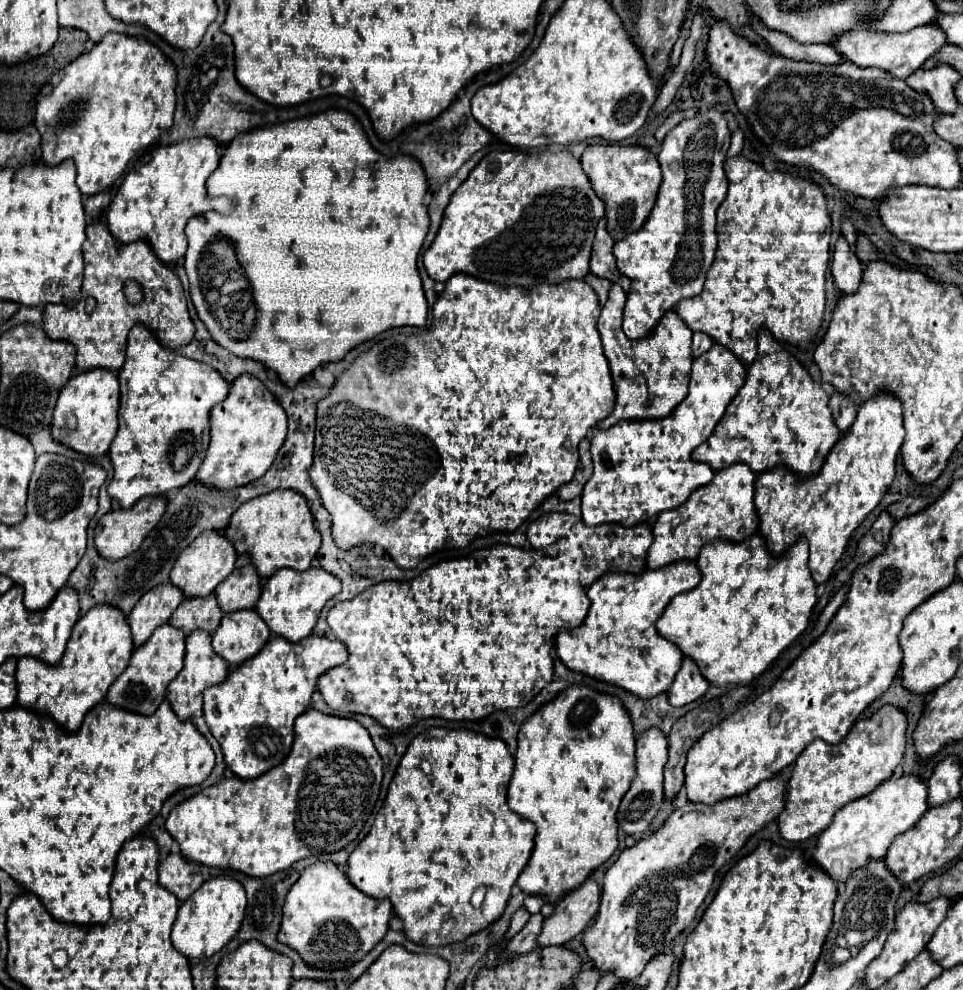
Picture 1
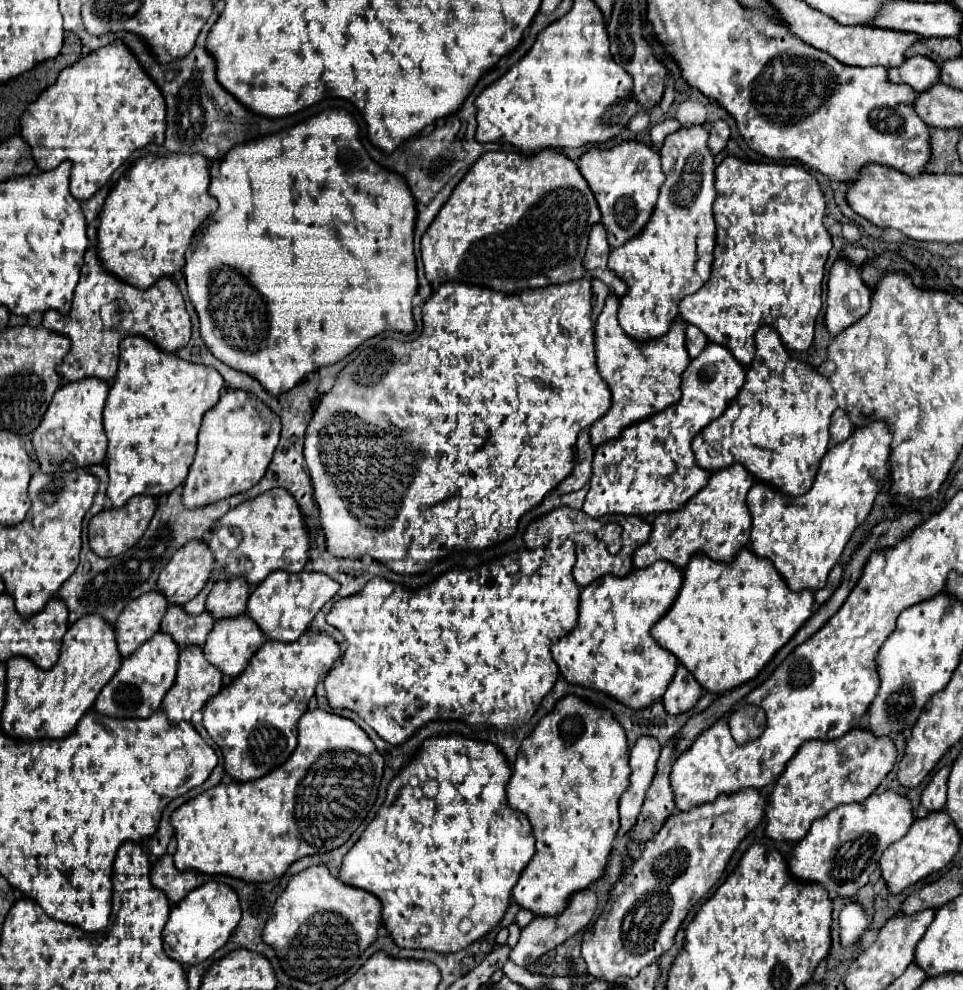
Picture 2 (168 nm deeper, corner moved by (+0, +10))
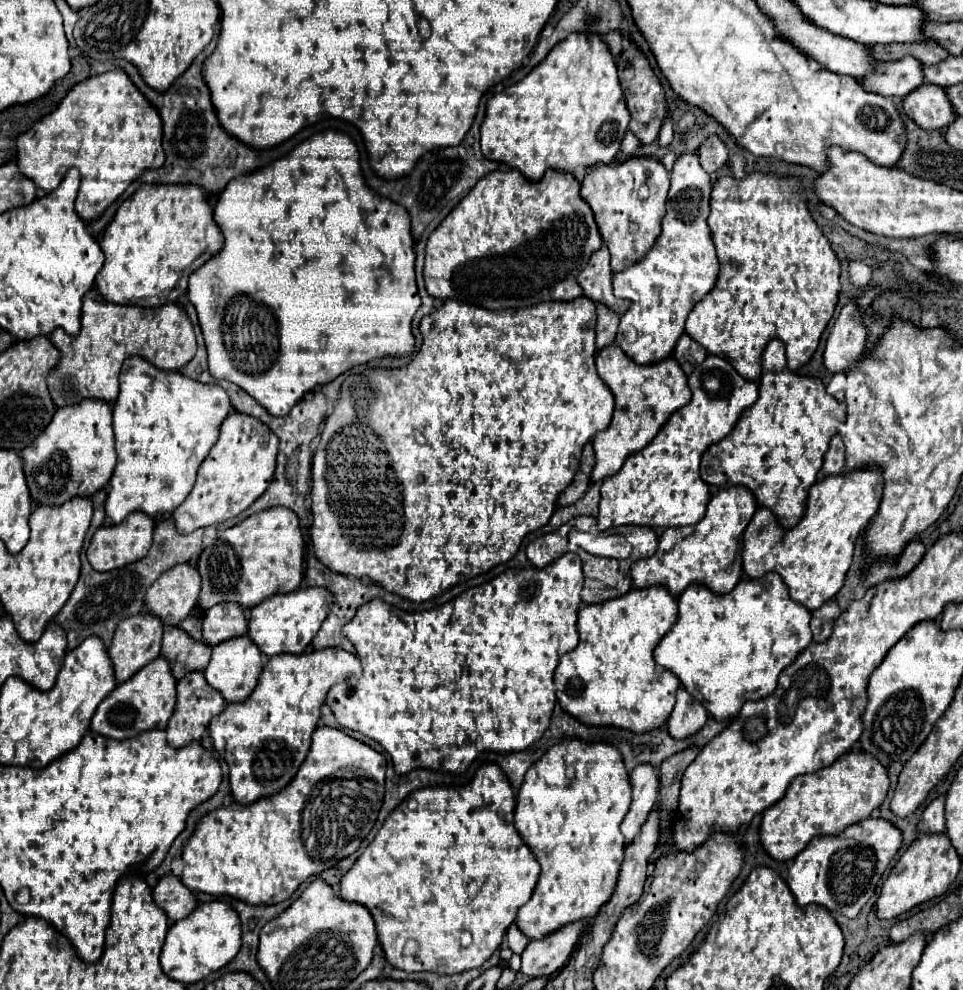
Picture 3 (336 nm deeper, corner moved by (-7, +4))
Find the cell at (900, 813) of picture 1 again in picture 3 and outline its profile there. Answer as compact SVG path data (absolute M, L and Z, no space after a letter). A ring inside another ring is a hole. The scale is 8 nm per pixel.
M868 817L860 823L846 827L838 835L814 837L806 845L806 849L794 857L792 867L788 869L788 887L792 889L798 905L802 905L802 907L816 903L816 905L824 905L826 909L830 909L834 913L842 913L842 915L854 919L862 911L862 907L870 901L870 897L876 893L876 887L878 887L886 867L898 853L900 845L902 845L902 831L896 825L892 825L890 821L874 819L874 817Z

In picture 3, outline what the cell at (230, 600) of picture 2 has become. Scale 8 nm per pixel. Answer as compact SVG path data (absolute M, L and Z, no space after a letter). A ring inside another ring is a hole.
M218 603L204 613L204 641L218 645L220 641L246 635L246 613L238 603Z

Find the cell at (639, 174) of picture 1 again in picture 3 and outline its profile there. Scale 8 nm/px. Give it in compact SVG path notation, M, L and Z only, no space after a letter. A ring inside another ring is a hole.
M632 157L618 165L596 167L582 181L582 197L594 209L602 241L612 255L612 271L618 273L642 259L660 235L660 221L670 189L670 177L664 165L648 157Z

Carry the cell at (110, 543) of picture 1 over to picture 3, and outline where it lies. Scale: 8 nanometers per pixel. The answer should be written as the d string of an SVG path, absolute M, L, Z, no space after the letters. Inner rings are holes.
M134 511L120 525L100 527L94 533L94 537L90 541L90 547L88 547L88 553L86 553L90 565L98 571L110 571L110 569L118 569L122 565L128 565L128 563L134 563L134 561L142 559L152 545L152 531L154 531L154 521L142 511Z

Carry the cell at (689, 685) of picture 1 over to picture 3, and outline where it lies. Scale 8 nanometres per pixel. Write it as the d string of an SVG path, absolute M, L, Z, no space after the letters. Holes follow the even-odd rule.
M684 687L678 689L674 711L670 713L670 719L666 723L666 729L672 737L688 737L696 733L708 719L708 711L704 705L694 699Z

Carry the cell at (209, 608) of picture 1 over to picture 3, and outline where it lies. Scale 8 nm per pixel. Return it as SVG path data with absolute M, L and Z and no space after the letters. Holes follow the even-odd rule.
M166 625L162 639L162 655L172 663L174 677L180 679L190 671L206 669L212 655L212 645L206 641L192 639L180 627Z

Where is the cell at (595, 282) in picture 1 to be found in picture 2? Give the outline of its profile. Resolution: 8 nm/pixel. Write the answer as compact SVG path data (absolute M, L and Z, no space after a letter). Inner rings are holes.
M591 279L591 285L593 285L593 321L597 321L603 305L605 305L605 299L607 299L607 287L603 285L603 281L599 279Z

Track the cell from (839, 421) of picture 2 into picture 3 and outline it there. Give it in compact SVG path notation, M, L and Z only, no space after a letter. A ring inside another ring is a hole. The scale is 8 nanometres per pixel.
M836 433L830 441L830 449L824 457L824 475L830 475L830 473L840 473L842 467L846 465L846 449L844 449L844 443L840 439L840 435Z

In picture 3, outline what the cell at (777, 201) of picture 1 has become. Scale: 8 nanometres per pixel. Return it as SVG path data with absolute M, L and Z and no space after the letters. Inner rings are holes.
M760 171L744 179L720 177L712 189L708 225L720 259L720 275L714 289L690 311L686 333L710 355L724 355L748 381L760 377L762 351L770 339L778 337L786 345L788 367L796 371L800 365L808 363L816 351L820 335L834 315L840 293L840 261L810 213L802 181L794 175Z

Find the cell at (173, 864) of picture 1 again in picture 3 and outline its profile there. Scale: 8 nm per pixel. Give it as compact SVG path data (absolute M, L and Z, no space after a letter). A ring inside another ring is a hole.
M172 873L164 875L154 887L154 901L156 905L160 905L160 909L166 911L172 923L190 915L198 907L196 895Z

